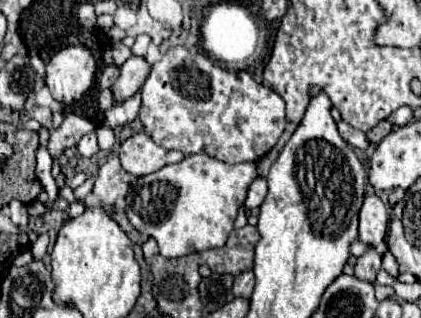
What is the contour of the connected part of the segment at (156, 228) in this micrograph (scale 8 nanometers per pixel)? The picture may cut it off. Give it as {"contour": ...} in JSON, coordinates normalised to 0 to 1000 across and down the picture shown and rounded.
{"contour":[[[487,481],[444,487],[430,513],[392,519],[316,569],[297,619],[297,670],[335,739],[363,745],[378,764],[378,789],[397,814],[530,777],[553,726],[563,651],[582,632],[587,588],[606,557],[606,513],[539,519]]]}

